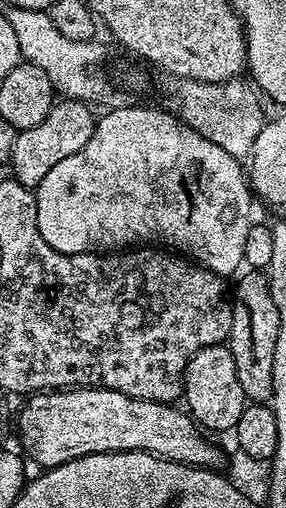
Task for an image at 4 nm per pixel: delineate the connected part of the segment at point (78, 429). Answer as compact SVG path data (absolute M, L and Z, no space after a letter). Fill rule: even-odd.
M73 387L51 393L37 393L25 403L28 404L20 411L20 443L24 446L23 454L29 460L32 458L40 469L57 467L78 457L119 451L148 451L152 455L160 456L161 459L185 463L191 467L223 468L223 449L215 447L208 440L211 438L201 430L187 410L180 408L179 411L179 406L170 403L142 401L134 397L126 397L126 393L101 387Z

